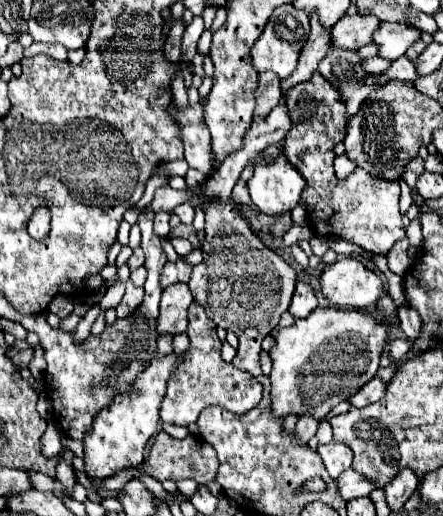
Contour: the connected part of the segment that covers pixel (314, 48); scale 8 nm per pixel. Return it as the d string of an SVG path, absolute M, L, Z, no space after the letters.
M311 24L311 34L309 34L305 46L301 48L301 56L299 56L297 68L291 72L289 78L281 80L283 96L293 86L311 80L313 72L317 70L317 64L325 58L327 52L329 52L329 32L321 32L321 28L317 28L317 24Z

